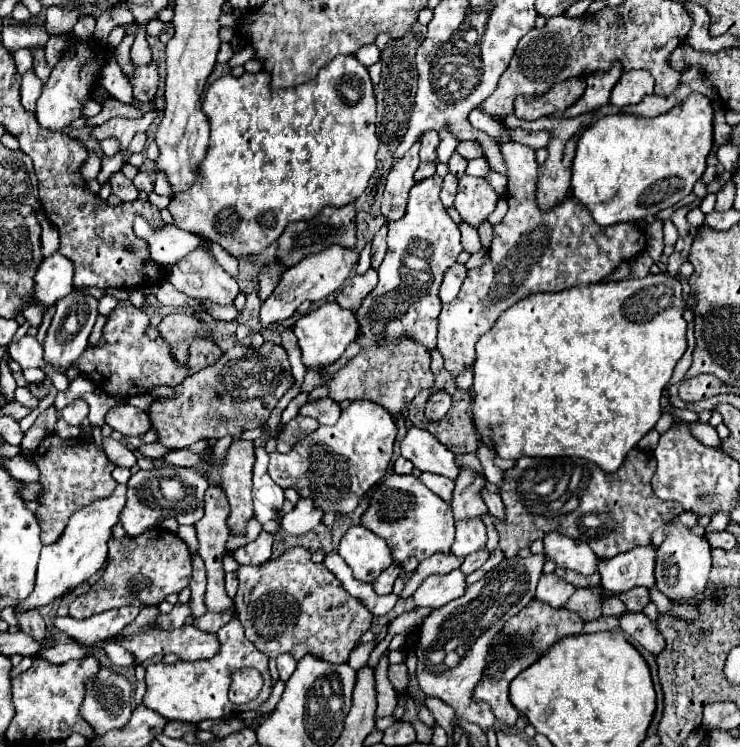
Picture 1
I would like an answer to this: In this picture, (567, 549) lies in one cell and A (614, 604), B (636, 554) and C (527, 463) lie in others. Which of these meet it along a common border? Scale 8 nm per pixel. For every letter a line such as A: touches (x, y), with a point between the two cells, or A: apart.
A: apart
B: touches (598, 566)
C: touches (576, 539)

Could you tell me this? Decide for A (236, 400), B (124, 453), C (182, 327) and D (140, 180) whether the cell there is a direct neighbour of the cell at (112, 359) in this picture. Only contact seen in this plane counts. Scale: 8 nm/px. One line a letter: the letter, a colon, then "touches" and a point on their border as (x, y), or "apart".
A: touches (198, 370)
B: apart
C: touches (162, 338)
D: apart

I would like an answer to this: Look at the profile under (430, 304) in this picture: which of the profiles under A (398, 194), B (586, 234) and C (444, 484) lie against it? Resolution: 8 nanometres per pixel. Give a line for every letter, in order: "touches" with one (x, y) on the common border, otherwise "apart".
A: touches (406, 205)
B: touches (436, 326)
C: apart

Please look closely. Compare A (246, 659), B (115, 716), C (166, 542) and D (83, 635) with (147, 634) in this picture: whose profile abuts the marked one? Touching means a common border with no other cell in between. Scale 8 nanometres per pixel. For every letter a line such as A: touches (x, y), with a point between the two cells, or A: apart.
A: touches (205, 658)
B: apart
C: touches (150, 605)
D: touches (129, 623)

